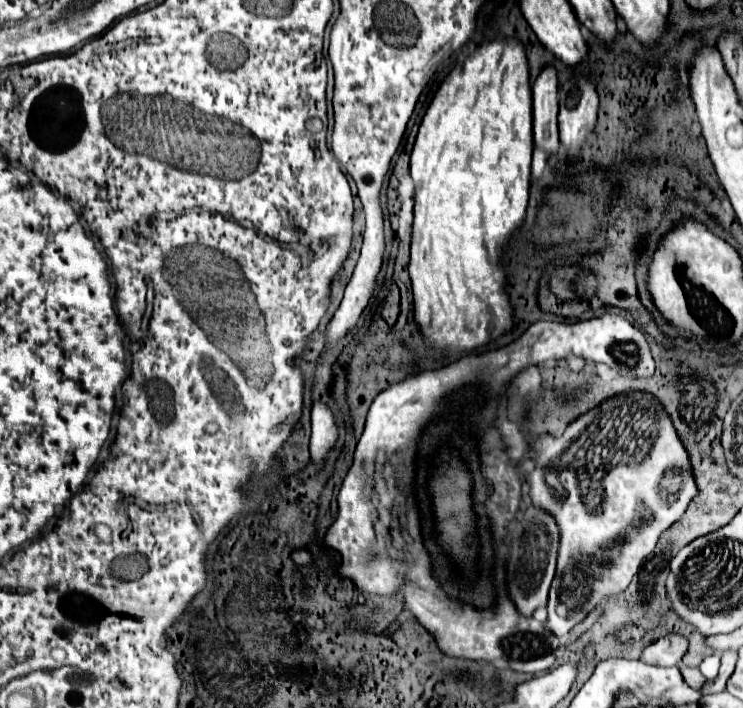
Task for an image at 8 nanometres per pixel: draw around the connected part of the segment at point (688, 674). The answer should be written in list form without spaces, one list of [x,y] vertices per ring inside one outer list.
[[[684,667],[684,669],[680,669],[680,671],[682,671],[682,677],[686,679],[686,683],[688,683],[692,689],[700,691],[702,683],[706,681],[706,679],[702,677],[702,673],[700,673],[698,669],[694,669],[694,667]]]

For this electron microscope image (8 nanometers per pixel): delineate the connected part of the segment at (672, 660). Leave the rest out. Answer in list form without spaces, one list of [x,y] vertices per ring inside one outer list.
[[[666,635],[652,645],[648,645],[642,651],[642,661],[648,665],[664,665],[664,667],[674,667],[682,661],[684,653],[688,649],[688,641],[680,635]]]

